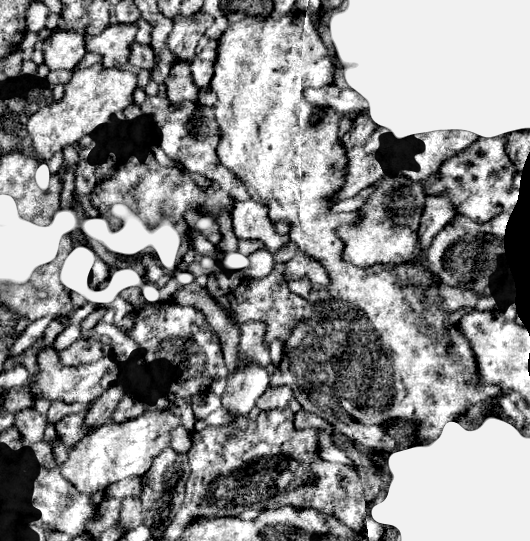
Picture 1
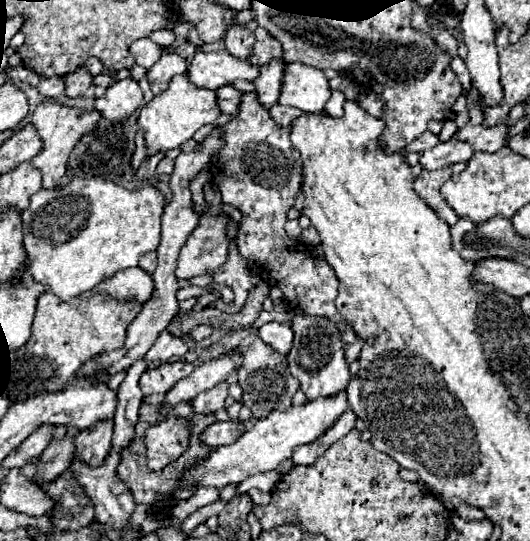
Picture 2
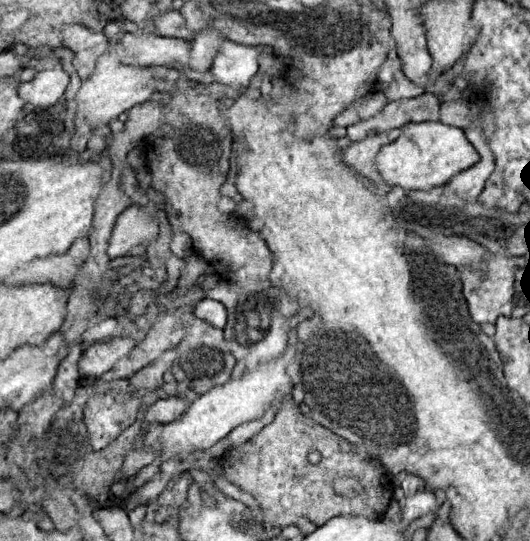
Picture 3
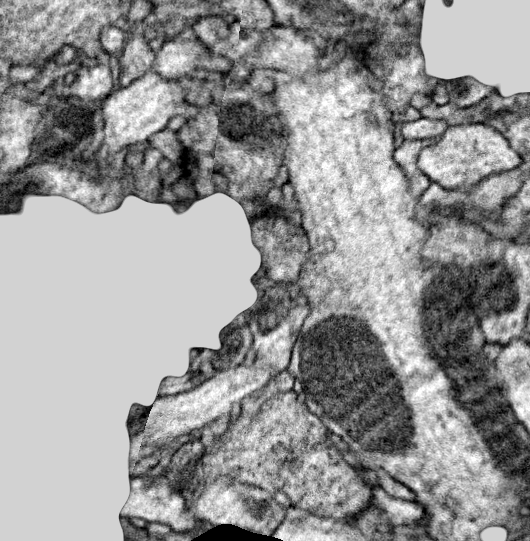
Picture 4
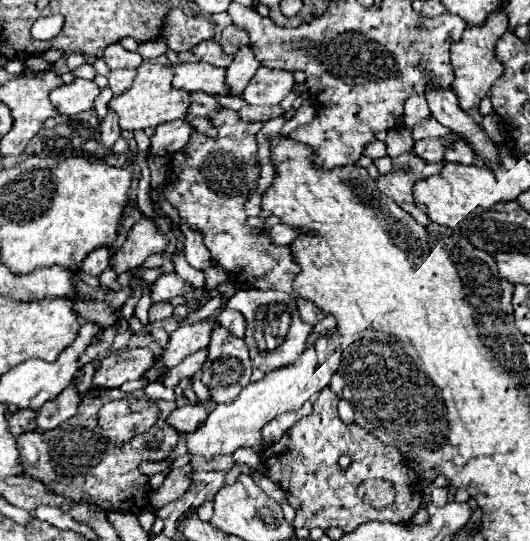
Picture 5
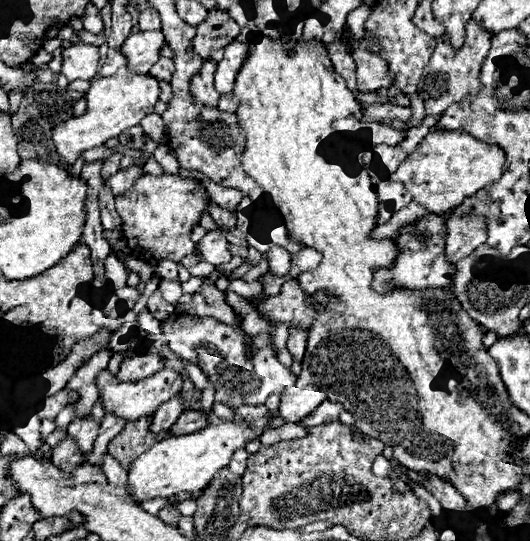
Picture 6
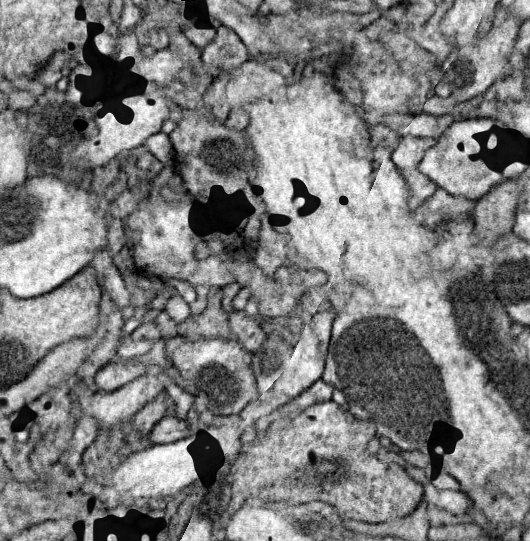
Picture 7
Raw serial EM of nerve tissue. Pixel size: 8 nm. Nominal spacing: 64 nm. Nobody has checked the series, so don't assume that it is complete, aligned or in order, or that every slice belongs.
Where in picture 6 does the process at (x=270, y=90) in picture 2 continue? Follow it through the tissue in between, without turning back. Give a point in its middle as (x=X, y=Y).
(x=202, y=85)

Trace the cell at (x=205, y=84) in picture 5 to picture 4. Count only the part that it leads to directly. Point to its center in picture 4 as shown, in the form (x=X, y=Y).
(x=179, y=56)

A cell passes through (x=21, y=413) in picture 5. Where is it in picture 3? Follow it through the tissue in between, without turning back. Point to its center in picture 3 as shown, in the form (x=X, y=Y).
(x=4, y=428)

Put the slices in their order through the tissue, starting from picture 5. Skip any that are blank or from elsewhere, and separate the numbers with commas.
5, 3, 2, 4, 7, 6, 1

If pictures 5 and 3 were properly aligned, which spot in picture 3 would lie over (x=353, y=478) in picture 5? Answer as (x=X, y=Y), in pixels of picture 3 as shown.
(x=323, y=473)

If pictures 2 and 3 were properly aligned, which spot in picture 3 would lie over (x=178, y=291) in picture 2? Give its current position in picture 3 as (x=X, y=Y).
(x=112, y=271)

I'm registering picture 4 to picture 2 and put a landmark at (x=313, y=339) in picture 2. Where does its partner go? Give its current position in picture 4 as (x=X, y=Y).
(x=273, y=300)

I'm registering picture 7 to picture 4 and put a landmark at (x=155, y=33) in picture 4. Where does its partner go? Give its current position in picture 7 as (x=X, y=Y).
(x=149, y=40)

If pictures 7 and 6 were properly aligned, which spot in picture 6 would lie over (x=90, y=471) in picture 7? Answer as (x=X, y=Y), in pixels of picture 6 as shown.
(x=115, y=461)

